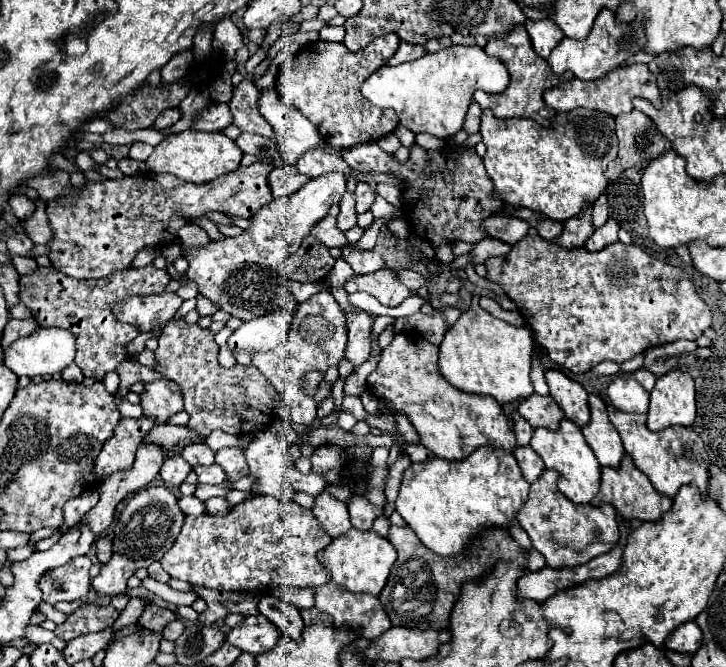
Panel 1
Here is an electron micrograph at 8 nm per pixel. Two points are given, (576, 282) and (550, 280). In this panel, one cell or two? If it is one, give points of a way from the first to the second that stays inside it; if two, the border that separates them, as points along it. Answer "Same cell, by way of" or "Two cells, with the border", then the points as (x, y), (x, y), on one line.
Same cell, by way of (563, 283)

